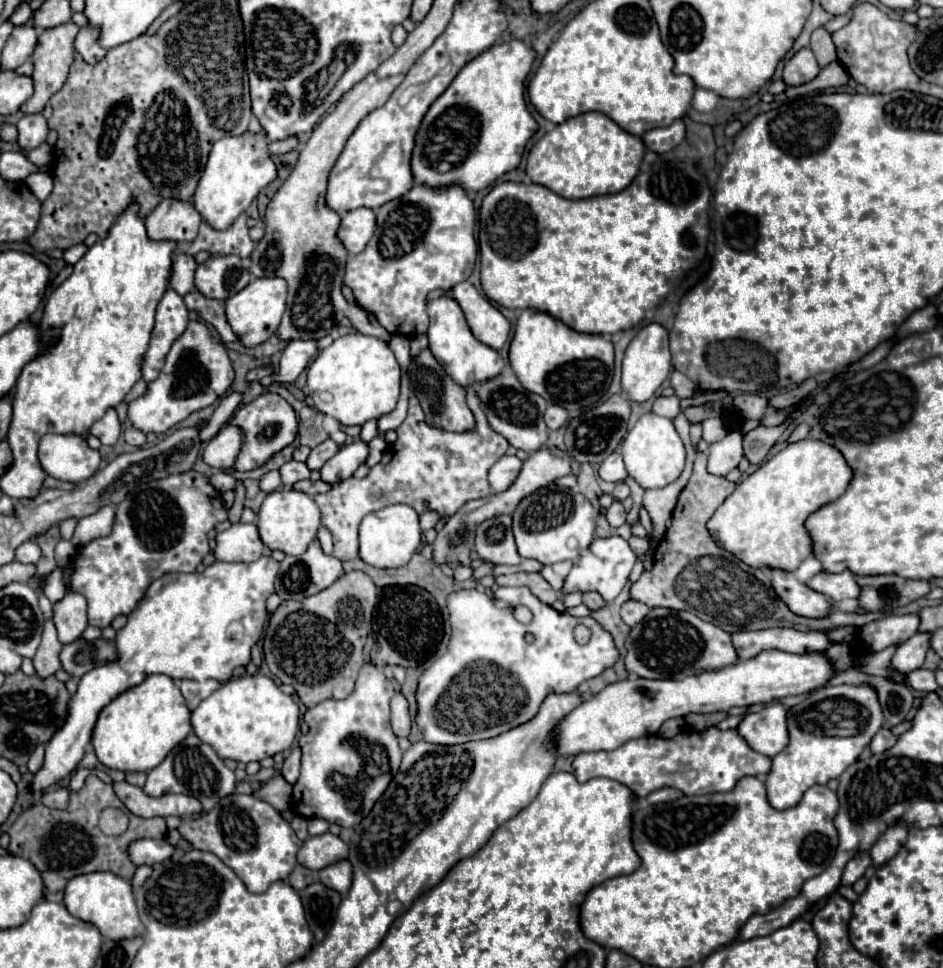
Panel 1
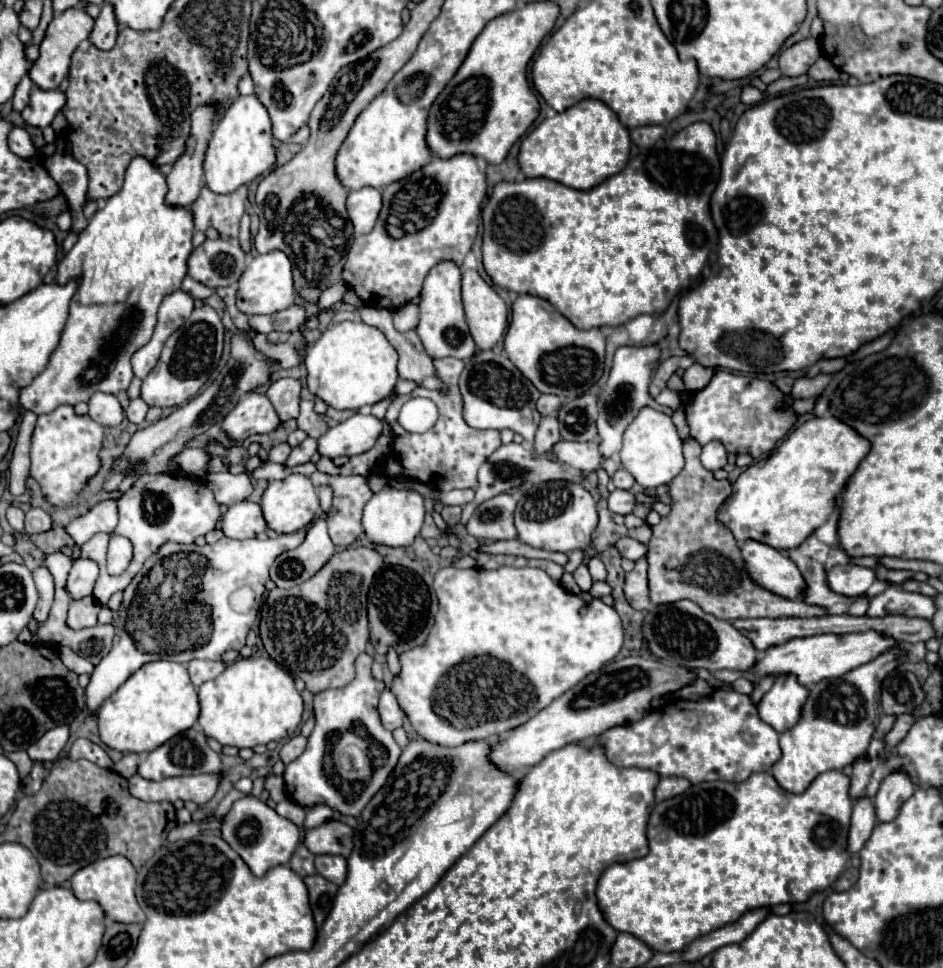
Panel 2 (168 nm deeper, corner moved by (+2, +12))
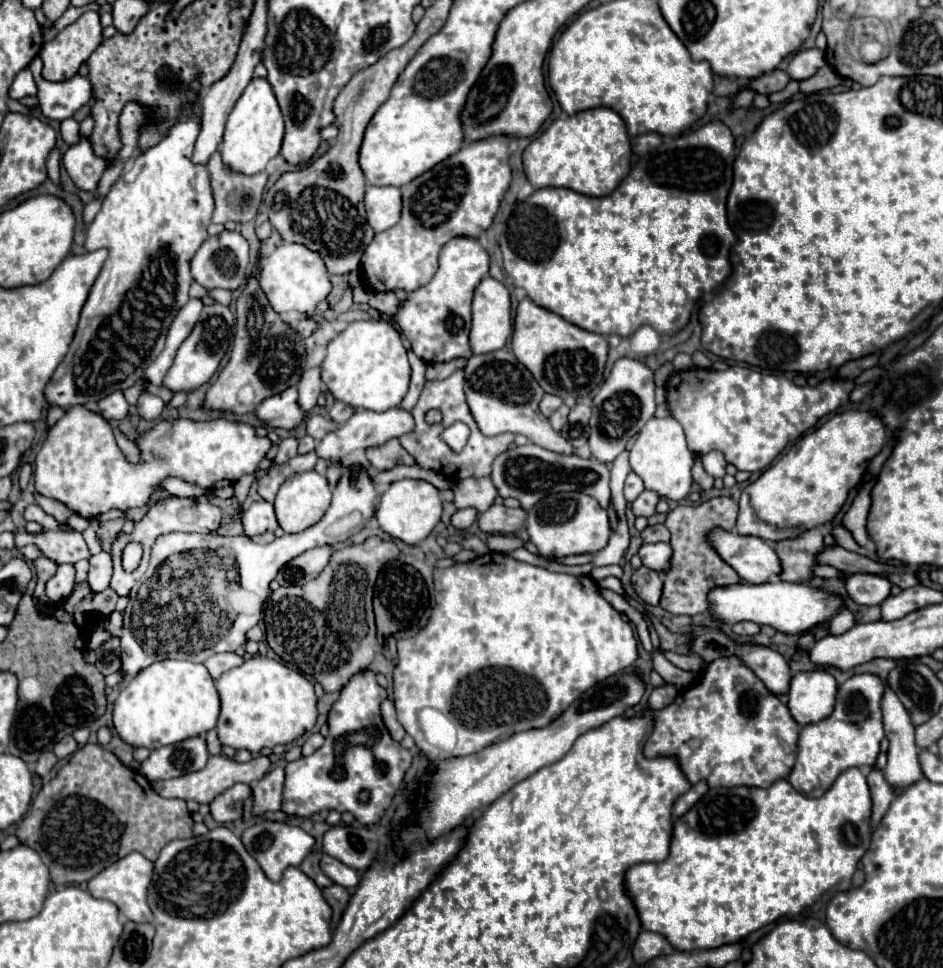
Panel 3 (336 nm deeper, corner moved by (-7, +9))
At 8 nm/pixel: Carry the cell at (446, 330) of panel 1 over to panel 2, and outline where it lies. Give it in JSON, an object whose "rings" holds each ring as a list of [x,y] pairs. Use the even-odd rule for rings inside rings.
{"rings":[[[439,261],[439,265],[435,265],[429,271],[423,289],[419,293],[417,307],[419,307],[419,323],[415,331],[419,333],[419,339],[423,341],[423,347],[429,353],[429,357],[433,359],[457,357],[465,361],[475,353],[475,343],[467,329],[461,305],[461,267],[455,261]]]}

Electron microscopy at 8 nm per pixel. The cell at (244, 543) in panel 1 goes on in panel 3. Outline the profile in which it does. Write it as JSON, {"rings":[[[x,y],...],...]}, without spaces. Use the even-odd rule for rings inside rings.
{"rings":[[[260,500],[242,512],[242,528],[246,536],[258,536],[264,532],[274,532],[278,528],[278,520],[274,516],[274,508],[270,502]]]}

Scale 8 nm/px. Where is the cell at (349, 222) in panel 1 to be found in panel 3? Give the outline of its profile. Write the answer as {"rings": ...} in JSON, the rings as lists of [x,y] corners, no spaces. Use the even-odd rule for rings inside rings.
{"rings":[[[368,186],[366,196],[366,220],[374,232],[392,228],[400,218],[400,188],[394,186]]]}

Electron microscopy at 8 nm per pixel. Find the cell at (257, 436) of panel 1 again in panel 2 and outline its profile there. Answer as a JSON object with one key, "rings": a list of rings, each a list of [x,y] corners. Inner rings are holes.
{"rings":[[[279,379],[271,383],[271,387],[267,389],[267,397],[283,423],[299,415],[299,393],[301,393],[299,379]]]}

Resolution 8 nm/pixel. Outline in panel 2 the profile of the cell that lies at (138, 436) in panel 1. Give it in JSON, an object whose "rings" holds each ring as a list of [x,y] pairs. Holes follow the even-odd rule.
{"rings":[[[137,397],[137,399],[131,399],[129,407],[125,409],[125,415],[127,415],[129,421],[133,421],[133,423],[143,423],[147,411],[149,411],[149,405],[147,405],[141,397]]]}

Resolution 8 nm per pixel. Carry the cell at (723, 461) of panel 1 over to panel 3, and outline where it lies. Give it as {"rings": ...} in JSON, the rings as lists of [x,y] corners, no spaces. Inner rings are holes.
{"rings":[[[712,450],[708,454],[702,456],[702,462],[704,462],[704,470],[714,476],[714,478],[722,478],[726,474],[726,458],[722,452],[718,450]]]}

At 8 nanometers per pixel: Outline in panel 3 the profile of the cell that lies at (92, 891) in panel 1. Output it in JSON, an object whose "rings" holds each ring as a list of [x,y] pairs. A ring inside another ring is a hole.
{"rings":[[[132,852],[132,854],[124,856],[122,860],[110,864],[108,868],[104,868],[100,874],[96,874],[88,882],[88,892],[94,898],[114,902],[124,918],[128,918],[128,920],[132,920],[136,924],[146,924],[146,922],[152,922],[152,912],[150,912],[148,902],[146,902],[146,890],[148,890],[150,878],[152,878],[152,862],[146,860],[138,852]]]}

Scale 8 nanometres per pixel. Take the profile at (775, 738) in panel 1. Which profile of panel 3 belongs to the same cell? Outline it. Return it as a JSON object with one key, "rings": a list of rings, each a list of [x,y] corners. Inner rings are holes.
{"rings":[[[826,670],[798,672],[790,680],[788,710],[792,718],[804,726],[824,720],[834,708],[836,680]]]}

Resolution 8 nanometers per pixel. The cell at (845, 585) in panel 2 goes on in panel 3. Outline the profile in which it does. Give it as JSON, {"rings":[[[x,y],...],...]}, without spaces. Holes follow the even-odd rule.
{"rings":[[[852,574],[846,580],[848,596],[862,606],[882,604],[890,594],[890,580],[876,574]]]}

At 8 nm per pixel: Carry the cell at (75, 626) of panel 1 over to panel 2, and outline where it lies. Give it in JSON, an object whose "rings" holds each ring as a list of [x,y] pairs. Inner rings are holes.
{"rings":[[[79,557],[73,563],[71,573],[69,573],[69,579],[67,579],[67,589],[69,589],[71,597],[73,599],[79,599],[79,597],[91,595],[97,577],[99,577],[99,567],[95,565],[95,561]]]}

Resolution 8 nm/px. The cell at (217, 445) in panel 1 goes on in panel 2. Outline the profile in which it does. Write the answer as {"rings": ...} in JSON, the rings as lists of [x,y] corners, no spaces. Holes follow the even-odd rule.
{"rings":[[[247,393],[237,407],[223,419],[223,429],[231,441],[241,443],[249,435],[269,433],[281,425],[277,411],[265,393]]]}

